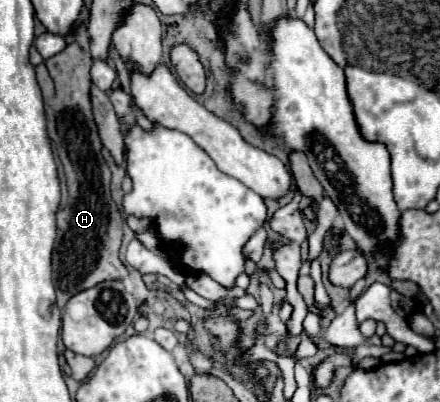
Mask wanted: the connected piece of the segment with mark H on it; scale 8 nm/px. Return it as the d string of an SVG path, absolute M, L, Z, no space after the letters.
M79 24L79 28L73 30L73 42L35 68L45 100L47 132L61 158L69 188L69 202L57 212L57 240L53 250L53 282L57 288L59 308L63 308L77 292L87 290L103 280L127 278L127 268L119 260L123 218L109 192L111 170L101 156L101 140L89 102L91 62L93 58L89 52L87 28L85 24Z

